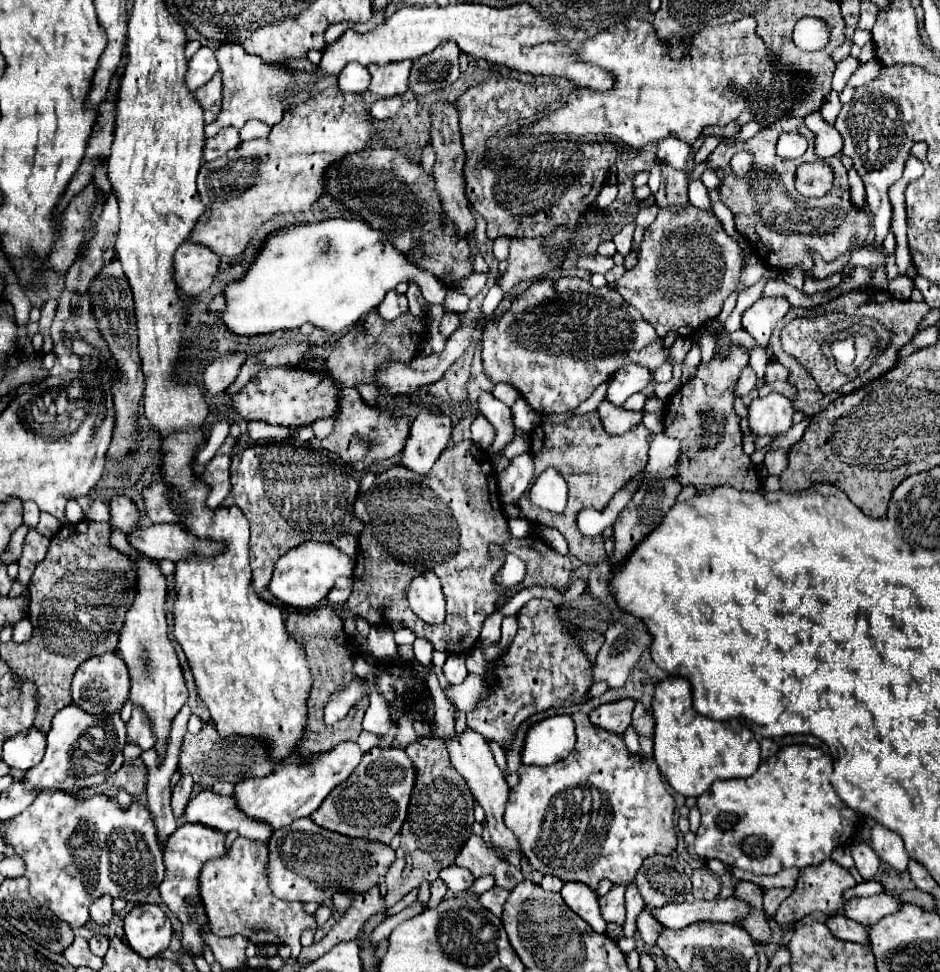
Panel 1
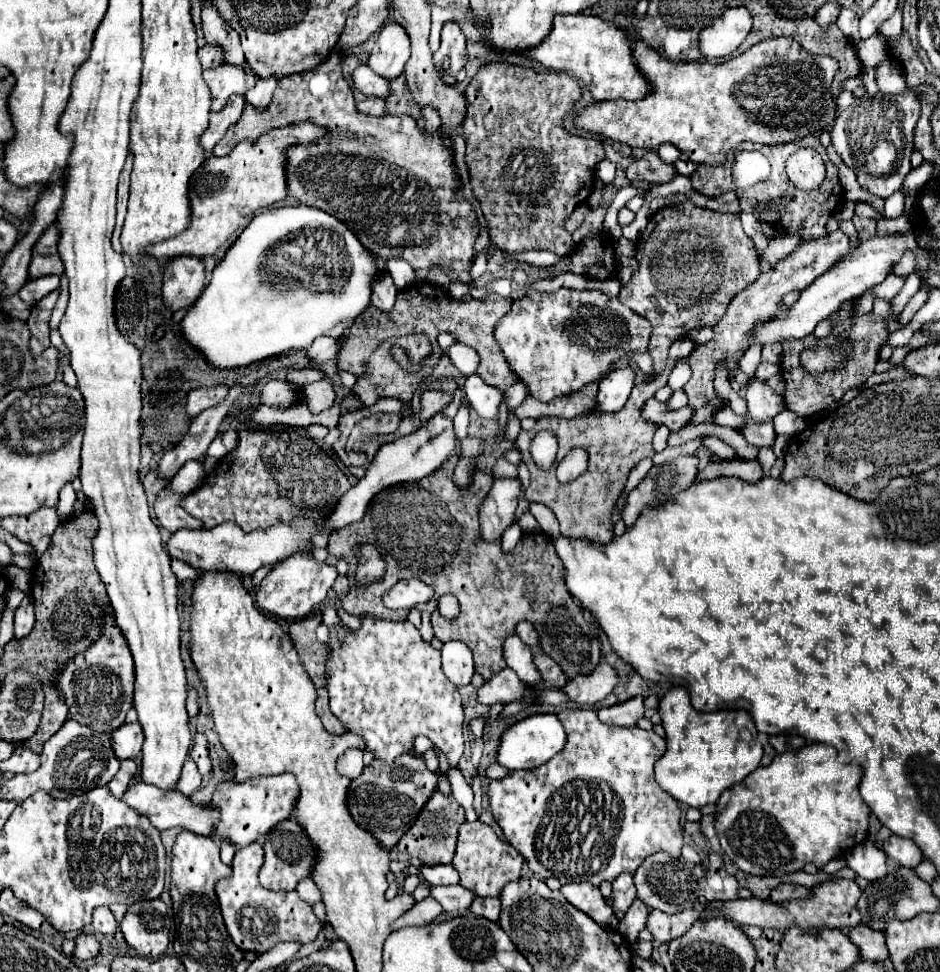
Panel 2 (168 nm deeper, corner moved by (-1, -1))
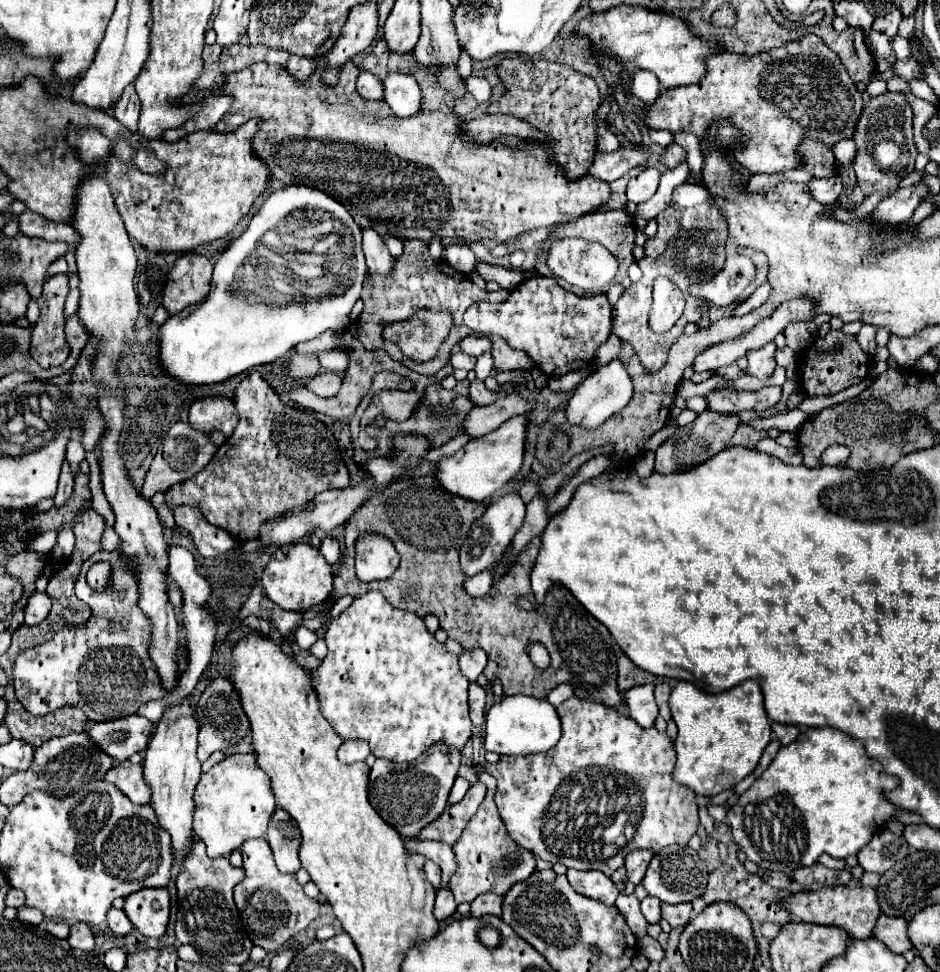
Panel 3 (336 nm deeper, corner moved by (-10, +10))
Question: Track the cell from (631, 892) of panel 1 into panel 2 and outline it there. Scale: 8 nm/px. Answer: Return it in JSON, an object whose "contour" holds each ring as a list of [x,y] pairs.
{"contour":[[[637,899],[637,901],[629,907],[629,911],[625,913],[625,917],[619,921],[617,931],[619,931],[629,943],[633,943],[633,941],[637,939],[639,931],[645,927],[647,915],[649,915],[647,905],[643,905],[643,903]]]}

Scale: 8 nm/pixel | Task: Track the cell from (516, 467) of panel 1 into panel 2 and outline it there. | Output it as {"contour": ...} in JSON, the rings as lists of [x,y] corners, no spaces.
{"contour":[[[495,479],[493,487],[479,509],[479,523],[483,541],[501,539],[503,531],[515,523],[517,497],[521,491],[519,479]]]}

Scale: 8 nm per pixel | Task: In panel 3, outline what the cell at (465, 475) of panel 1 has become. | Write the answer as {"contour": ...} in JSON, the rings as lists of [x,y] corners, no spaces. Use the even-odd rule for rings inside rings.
{"contour":[[[430,470],[424,476],[410,476],[410,478],[400,478],[394,480],[392,484],[388,484],[384,490],[376,492],[366,506],[362,506],[346,524],[344,524],[344,554],[342,556],[342,564],[336,572],[334,578],[334,590],[332,590],[332,600],[338,600],[344,594],[350,594],[352,598],[360,598],[362,594],[366,594],[368,590],[380,590],[386,600],[394,606],[394,608],[402,608],[402,610],[410,610],[416,612],[418,616],[426,616],[428,612],[434,612],[440,620],[440,626],[448,632],[448,638],[456,640],[458,644],[462,644],[462,648],[474,648],[480,646],[486,650],[488,654],[488,666],[484,668],[484,674],[488,680],[492,678],[500,678],[502,686],[504,686],[504,694],[506,696],[514,696],[514,694],[524,694],[524,696],[534,696],[534,698],[546,698],[548,692],[552,688],[556,688],[560,682],[568,682],[574,684],[574,694],[580,698],[590,698],[596,702],[602,702],[606,706],[618,708],[622,706],[622,696],[616,688],[616,656],[612,650],[612,636],[606,630],[604,624],[596,622],[596,618],[592,618],[588,614],[588,610],[584,610],[584,606],[580,606],[580,602],[570,594],[570,590],[566,590],[560,584],[550,586],[544,606],[538,606],[538,602],[534,600],[532,588],[530,588],[530,572],[536,564],[538,558],[538,550],[540,550],[541,536],[536,536],[532,542],[522,550],[522,554],[518,554],[516,562],[510,566],[508,574],[504,574],[496,586],[492,586],[492,590],[486,596],[470,596],[464,588],[464,580],[468,578],[468,574],[464,574],[464,570],[460,570],[460,546],[462,546],[462,536],[468,534],[470,526],[474,520],[478,520],[484,510],[488,508],[488,504],[484,502],[468,502],[466,498],[460,498],[456,494],[448,494],[448,490],[444,490],[440,486],[440,482],[436,482],[436,470]],[[362,524],[366,530],[370,532],[380,532],[384,536],[388,536],[398,554],[400,554],[400,566],[394,572],[394,576],[386,578],[386,580],[378,580],[378,582],[360,582],[356,578],[354,572],[354,542],[358,538],[358,532],[362,532]],[[412,586],[416,588],[416,596],[410,600],[404,600],[404,590]],[[528,642],[542,642],[546,646],[546,650],[550,652],[552,664],[548,670],[538,670],[528,654],[526,654],[526,644]]]}

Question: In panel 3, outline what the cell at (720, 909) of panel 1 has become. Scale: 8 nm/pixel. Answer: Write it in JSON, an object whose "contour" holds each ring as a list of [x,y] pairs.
{"contour":[[[830,886],[812,892],[796,892],[788,902],[784,902],[784,910],[788,910],[796,920],[810,922],[810,924],[824,924],[824,926],[840,926],[852,938],[870,938],[872,926],[880,916],[880,908],[876,902],[876,892],[870,886]]]}

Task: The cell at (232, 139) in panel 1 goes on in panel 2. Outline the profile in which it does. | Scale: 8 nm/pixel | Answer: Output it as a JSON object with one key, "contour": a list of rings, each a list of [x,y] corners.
{"contour":[[[333,51],[319,67],[283,77],[273,93],[273,101],[265,109],[245,103],[241,119],[233,123],[225,137],[215,145],[215,155],[227,155],[235,143],[247,139],[247,131],[267,131],[301,121],[321,125],[327,129],[323,139],[285,149],[289,197],[343,221],[373,257],[381,257],[383,261],[393,257],[405,259],[413,269],[447,265],[453,271],[469,271],[473,263],[473,243],[479,235],[479,219],[467,199],[467,183],[457,171],[455,151],[443,145],[443,133],[439,129],[427,133],[425,129],[419,129],[417,121],[409,115],[367,117],[357,113],[351,87],[343,77],[341,61],[343,57]]]}

